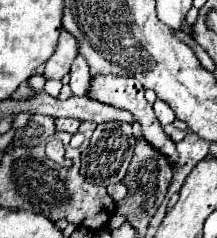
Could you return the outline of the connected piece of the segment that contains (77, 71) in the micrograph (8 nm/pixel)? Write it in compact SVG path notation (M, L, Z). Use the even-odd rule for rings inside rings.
M77 54L75 62L73 62L73 66L71 66L69 76L71 76L69 86L71 86L73 94L75 94L75 96L87 96L91 74L89 74L89 66L87 66L85 58L81 58L81 54Z

